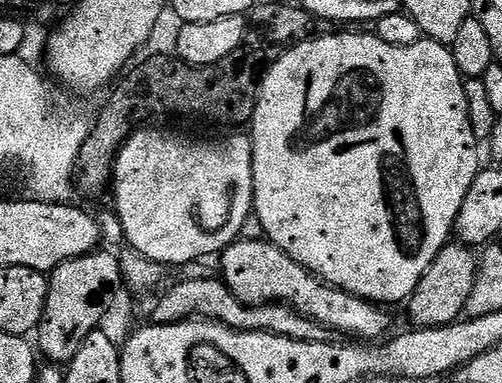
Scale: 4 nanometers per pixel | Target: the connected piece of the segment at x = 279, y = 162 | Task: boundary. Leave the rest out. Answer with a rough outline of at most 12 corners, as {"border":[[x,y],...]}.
{"border":[[294,43],[253,212],[332,288],[408,301],[483,167],[452,51]]}

